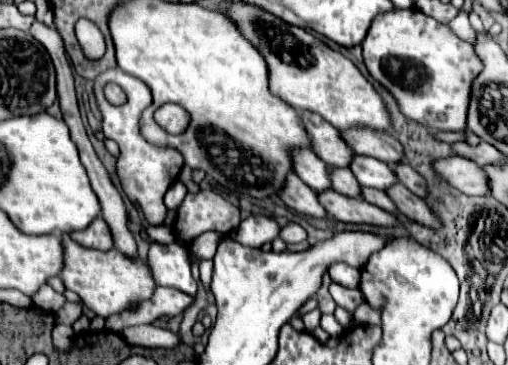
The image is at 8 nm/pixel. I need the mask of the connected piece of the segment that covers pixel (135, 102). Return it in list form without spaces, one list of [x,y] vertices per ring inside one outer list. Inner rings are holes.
[[[115,67],[115,69],[107,69],[105,73],[101,73],[93,81],[93,93],[95,93],[95,99],[97,99],[99,111],[103,115],[105,137],[117,141],[119,147],[121,147],[121,155],[119,155],[119,161],[117,161],[117,173],[121,177],[121,183],[123,183],[127,197],[141,205],[145,219],[151,225],[163,225],[163,219],[165,219],[165,213],[167,213],[167,207],[163,205],[163,195],[177,181],[179,171],[183,167],[183,157],[173,147],[157,147],[157,145],[149,143],[147,139],[143,139],[143,135],[141,135],[141,113],[153,103],[149,87],[143,81],[139,81],[131,75],[125,75],[125,71]],[[107,81],[115,81],[117,85],[123,87],[123,91],[127,93],[125,105],[115,107],[115,105],[105,101],[103,87],[105,87]]]

